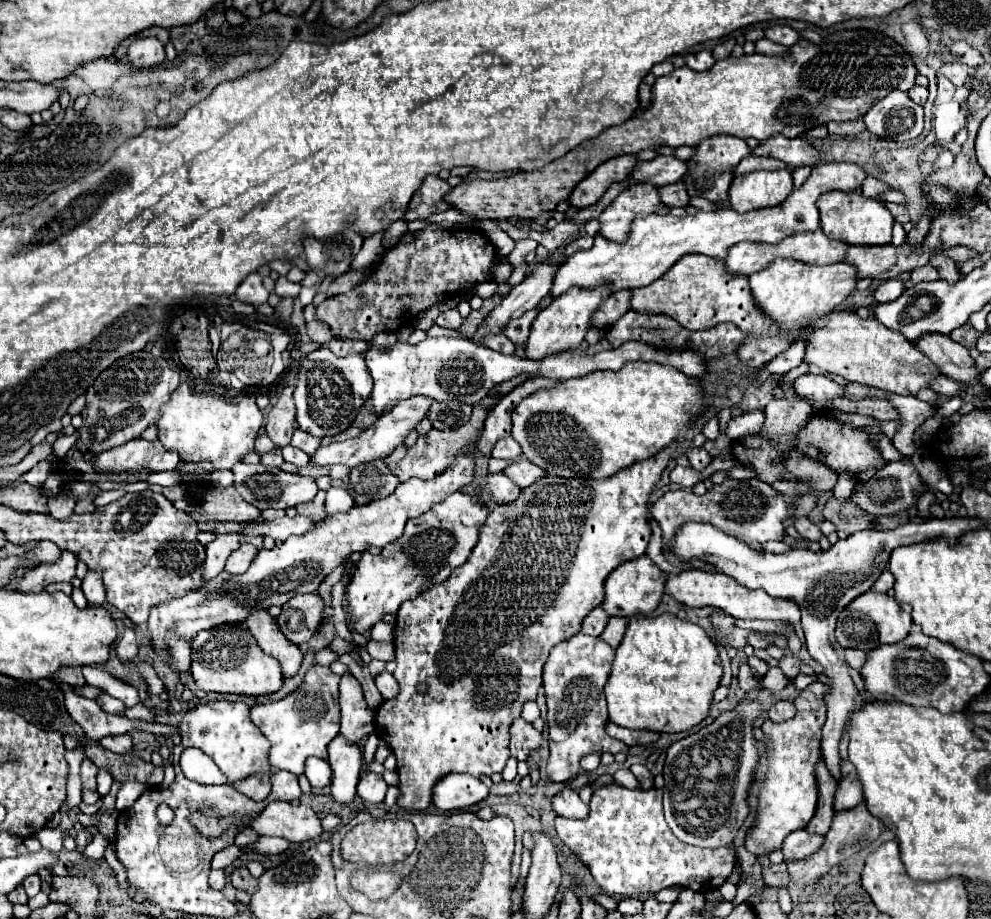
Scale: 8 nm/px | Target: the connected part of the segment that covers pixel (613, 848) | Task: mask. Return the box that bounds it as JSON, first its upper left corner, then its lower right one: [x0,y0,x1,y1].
[556,784,736,896]

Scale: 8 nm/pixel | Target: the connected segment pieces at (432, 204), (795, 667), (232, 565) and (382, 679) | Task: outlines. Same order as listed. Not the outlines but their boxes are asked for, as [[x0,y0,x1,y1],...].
[[404,176,450,220],[778,654,800,680],[226,544,258,574],[376,672,398,700]]

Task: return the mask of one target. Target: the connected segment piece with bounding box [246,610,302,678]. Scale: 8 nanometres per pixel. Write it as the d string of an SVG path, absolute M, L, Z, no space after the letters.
M256 610L246 620L252 636L260 644L260 648L274 656L280 662L282 676L292 678L300 670L302 664L302 652L296 644L292 644L276 626L276 618L272 618L266 610Z

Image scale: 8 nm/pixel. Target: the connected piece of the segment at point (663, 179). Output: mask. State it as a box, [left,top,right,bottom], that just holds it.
[628,154,688,186]

